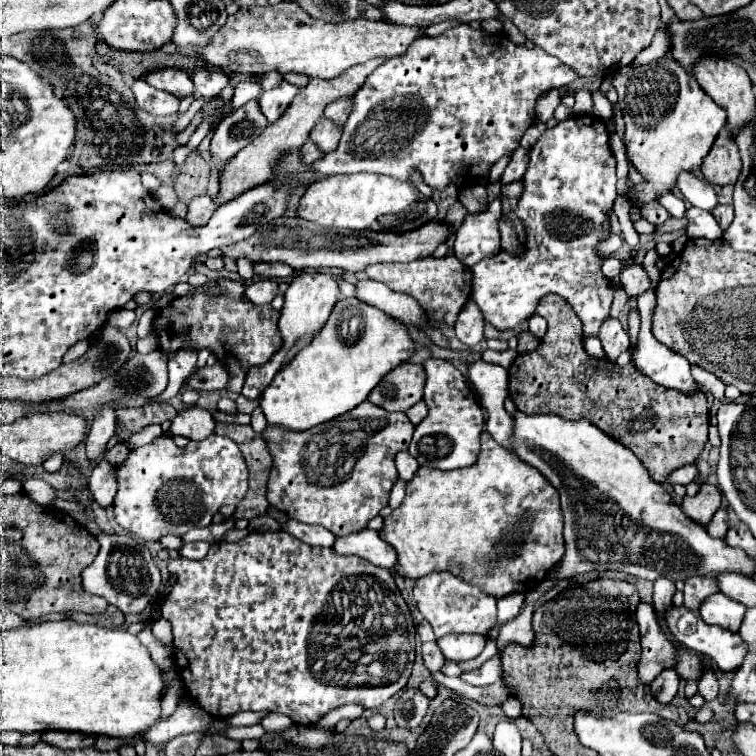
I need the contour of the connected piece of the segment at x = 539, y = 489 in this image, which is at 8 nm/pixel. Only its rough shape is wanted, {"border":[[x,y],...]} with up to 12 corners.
{"border":[[489,432],[423,466],[379,536],[397,574],[495,598],[563,560],[557,490]]}

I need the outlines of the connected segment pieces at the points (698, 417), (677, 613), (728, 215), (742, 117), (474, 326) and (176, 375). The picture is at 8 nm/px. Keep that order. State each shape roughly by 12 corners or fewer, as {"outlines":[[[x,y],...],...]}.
{"outlines":[[[571,304],[509,366],[525,414],[585,418],[655,482],[707,442],[699,394],[589,358]],[[671,608],[681,646],[711,656],[721,672],[741,666],[739,634],[705,624],[697,610]],[[715,206],[713,216],[725,230],[733,222],[733,206]],[[699,58],[691,74],[727,110],[729,130],[755,114],[753,84],[741,66]],[[467,302],[455,322],[457,338],[465,344],[483,340],[483,316]],[[195,350],[169,354],[169,386],[155,400],[171,400],[197,362]]]}

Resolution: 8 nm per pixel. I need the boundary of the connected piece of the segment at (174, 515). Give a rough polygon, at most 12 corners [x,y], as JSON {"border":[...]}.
{"border":[[161,434],[115,472],[121,528],[159,540],[211,526],[247,494],[213,434]]}

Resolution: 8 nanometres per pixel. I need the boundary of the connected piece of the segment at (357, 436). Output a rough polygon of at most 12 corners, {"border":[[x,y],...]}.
{"border":[[363,406],[267,426],[267,500],[337,536],[399,480],[413,424]]}

